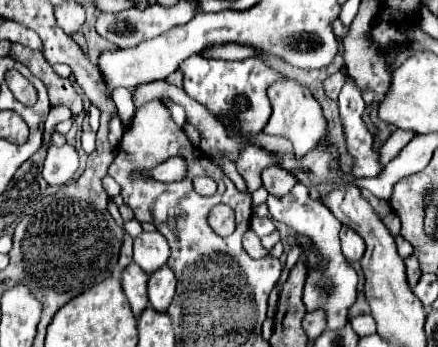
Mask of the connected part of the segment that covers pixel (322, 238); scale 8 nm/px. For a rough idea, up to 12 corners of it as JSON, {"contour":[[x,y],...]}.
{"contour":[[307,187],[269,195],[275,221],[309,239],[317,263],[303,303],[329,329],[349,319],[355,269],[339,247],[341,223]]}

